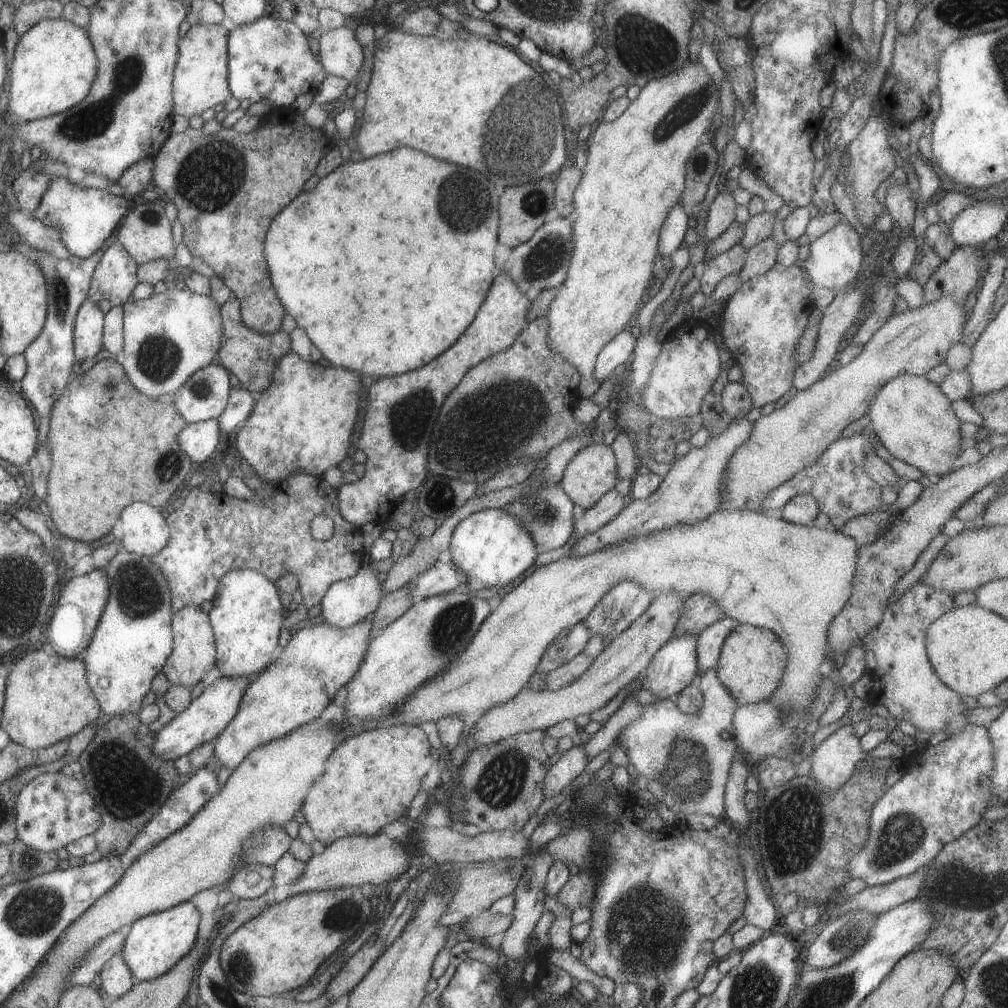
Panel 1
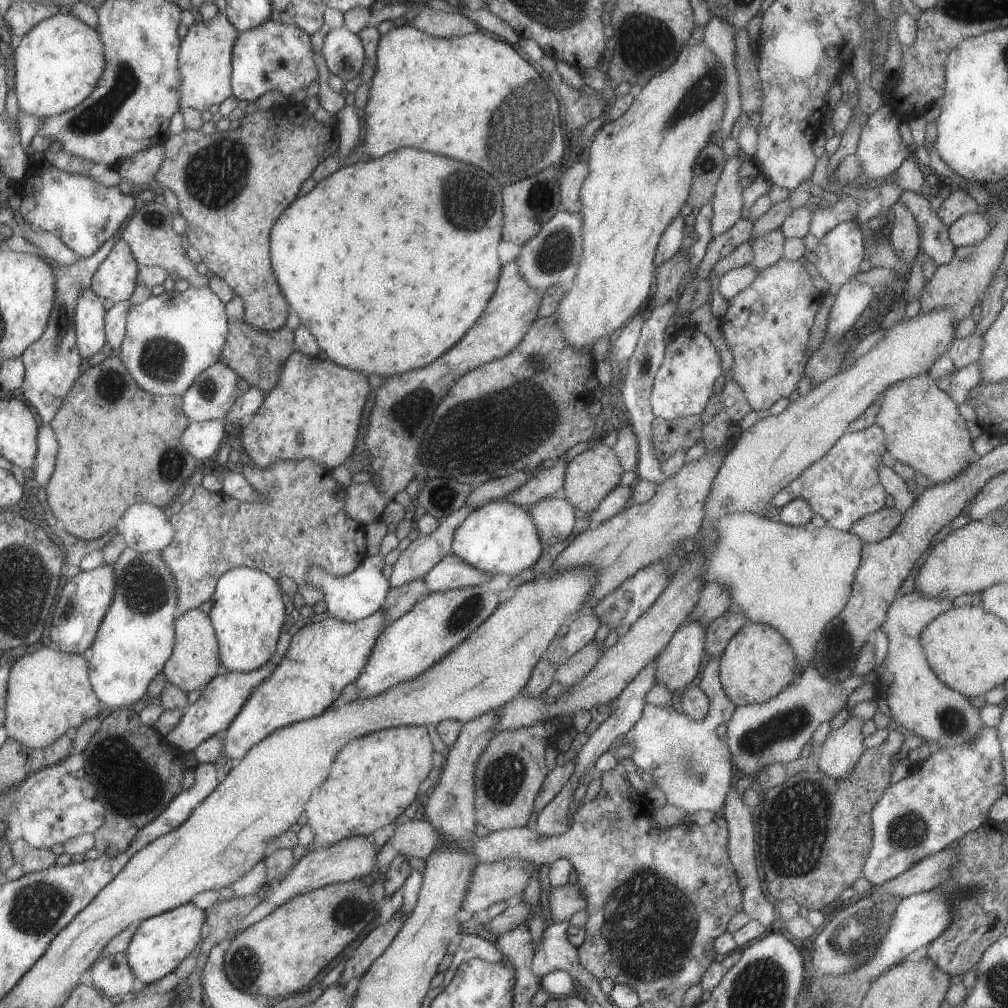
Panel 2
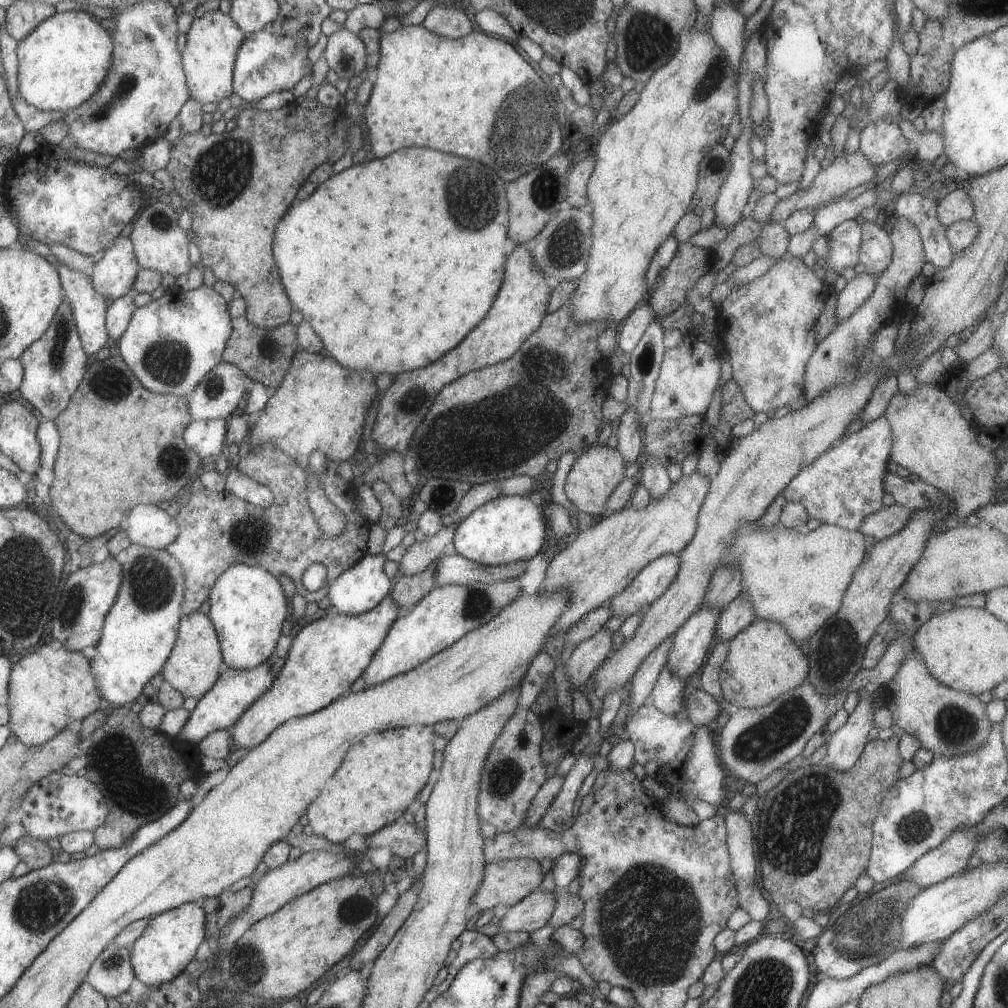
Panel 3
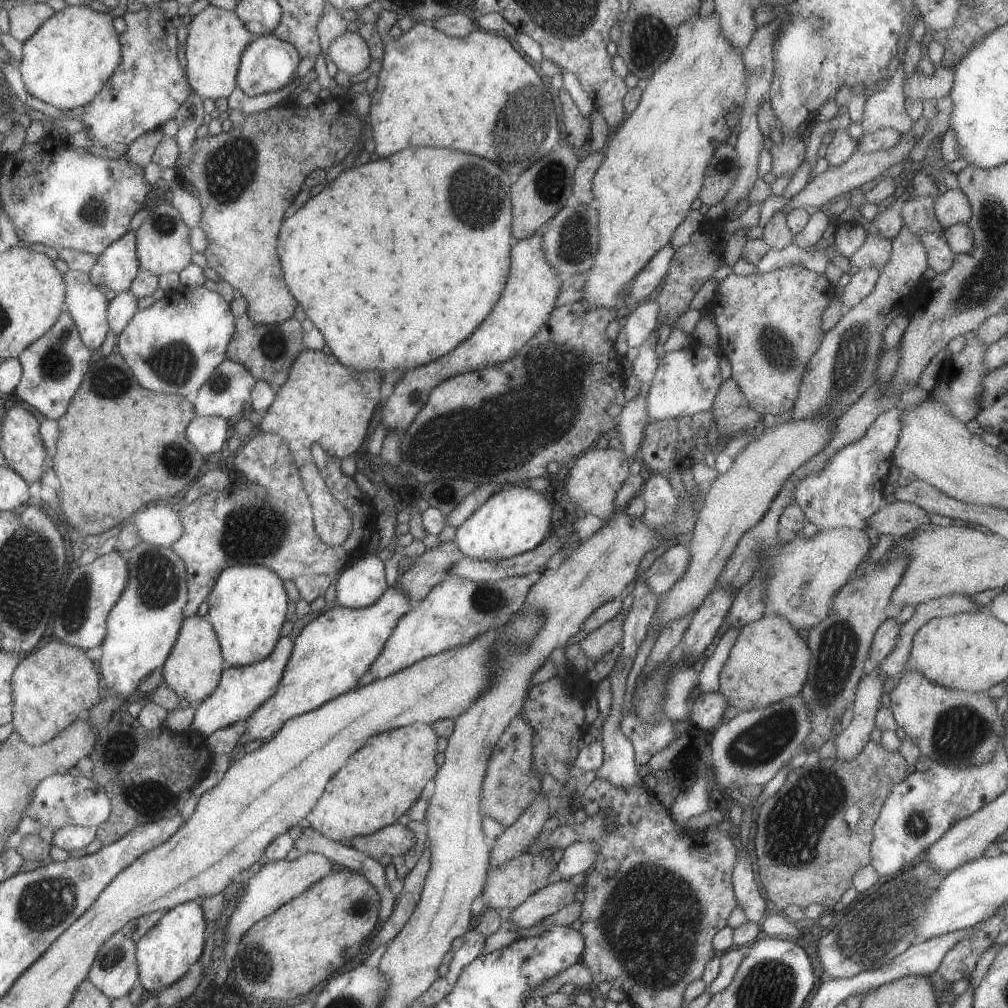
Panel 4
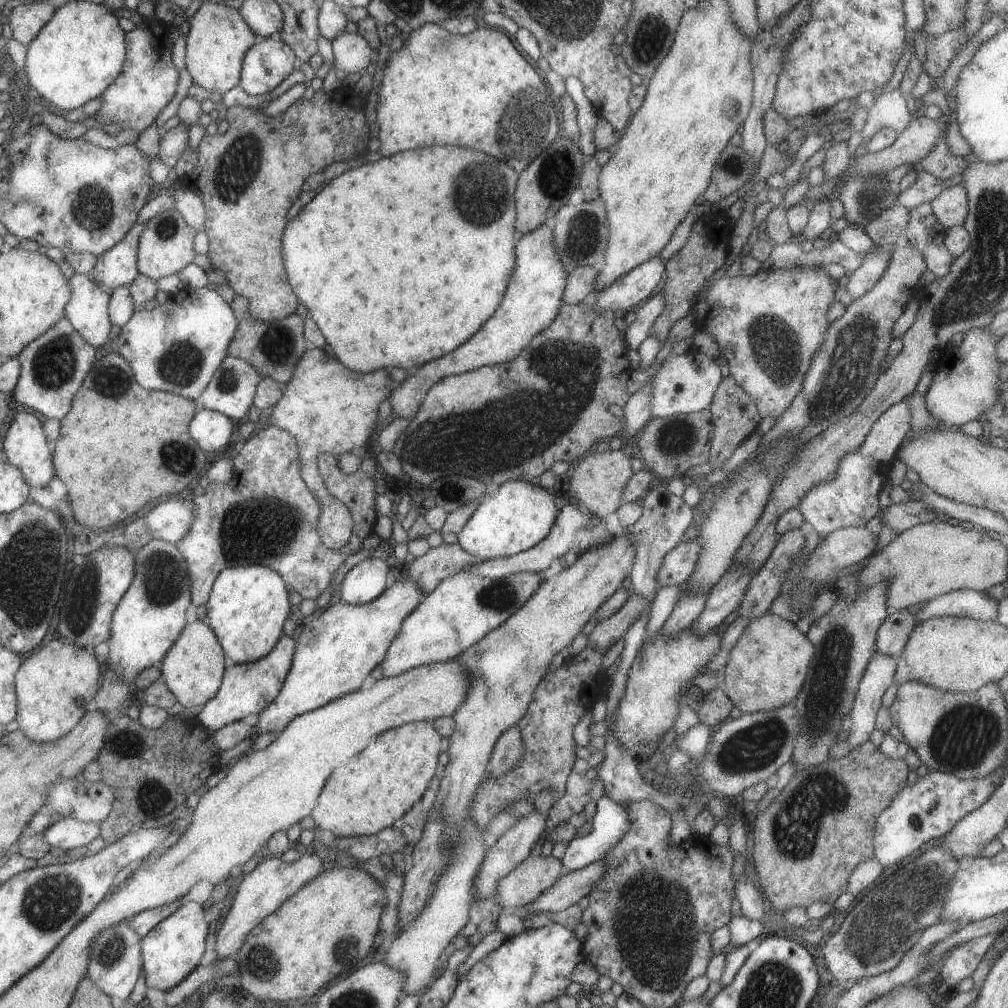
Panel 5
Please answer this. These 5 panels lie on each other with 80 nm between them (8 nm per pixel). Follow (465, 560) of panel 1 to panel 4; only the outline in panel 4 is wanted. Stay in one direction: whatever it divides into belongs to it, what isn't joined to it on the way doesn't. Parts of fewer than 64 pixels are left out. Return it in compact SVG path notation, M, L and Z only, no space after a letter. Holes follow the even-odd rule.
M505 485L493 493L455 529L454 542L465 557L482 561L506 559L534 549L550 534L551 503L544 493L521 485Z

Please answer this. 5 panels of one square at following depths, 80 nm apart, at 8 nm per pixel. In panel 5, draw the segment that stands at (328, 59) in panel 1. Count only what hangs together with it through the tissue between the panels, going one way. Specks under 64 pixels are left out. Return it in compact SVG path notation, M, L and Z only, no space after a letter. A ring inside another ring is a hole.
M359 33L339 35L332 42L332 58L334 67L351 74L364 72L372 57L372 48Z

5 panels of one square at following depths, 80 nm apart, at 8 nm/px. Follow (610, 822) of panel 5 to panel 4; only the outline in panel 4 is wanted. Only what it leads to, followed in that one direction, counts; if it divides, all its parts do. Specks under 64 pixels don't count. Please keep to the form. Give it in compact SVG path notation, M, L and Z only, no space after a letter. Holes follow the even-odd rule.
M593 841L574 842L562 850L553 879L576 879L586 872L595 859L596 844Z

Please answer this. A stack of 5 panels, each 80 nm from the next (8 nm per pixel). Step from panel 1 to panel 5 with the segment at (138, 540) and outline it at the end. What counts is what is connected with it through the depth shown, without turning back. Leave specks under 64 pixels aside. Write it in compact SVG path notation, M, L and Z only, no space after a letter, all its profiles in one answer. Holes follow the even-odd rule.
M184 494L179 499L155 505L144 515L144 519L153 539L174 543L189 530L194 519L194 504Z

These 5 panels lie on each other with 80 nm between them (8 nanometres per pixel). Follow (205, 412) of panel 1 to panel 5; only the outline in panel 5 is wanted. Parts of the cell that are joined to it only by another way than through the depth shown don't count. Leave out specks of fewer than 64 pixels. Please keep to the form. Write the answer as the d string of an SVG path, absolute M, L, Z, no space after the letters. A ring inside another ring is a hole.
M227 355L211 375L207 386L200 394L197 405L199 408L205 407L220 412L238 424L246 419L260 380L260 374L245 359Z

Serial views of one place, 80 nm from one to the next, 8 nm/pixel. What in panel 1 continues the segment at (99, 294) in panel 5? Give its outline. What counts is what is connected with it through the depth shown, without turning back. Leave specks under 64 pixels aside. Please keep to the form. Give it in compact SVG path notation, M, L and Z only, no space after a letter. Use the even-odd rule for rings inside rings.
M85 299L74 318L73 346L76 360L82 362L101 350L104 314L98 303Z

